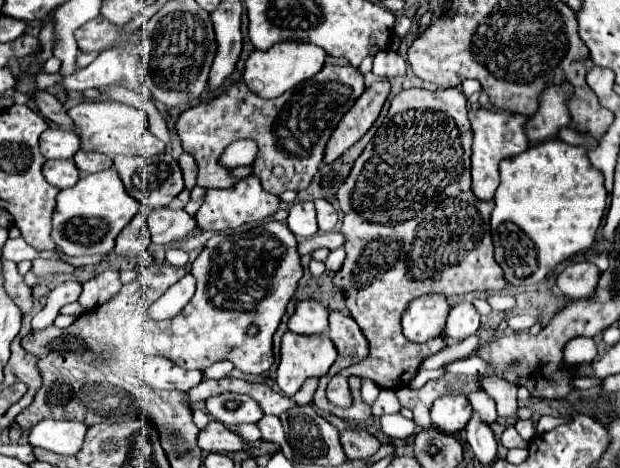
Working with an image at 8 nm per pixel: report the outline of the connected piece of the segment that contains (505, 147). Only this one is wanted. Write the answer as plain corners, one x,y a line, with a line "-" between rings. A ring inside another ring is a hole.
476,108
472,112
474,112
474,116
470,116
470,112
468,112
472,132
474,132
474,142
472,142
472,192
480,200
492,200
494,192
498,188
498,182
500,182
500,178
498,178
498,162
504,160
504,158
516,156
516,154
520,154
520,152
524,152
528,148
528,138
524,134
524,126
528,122
528,116
510,114
510,112
504,112
504,110
486,110
486,108

